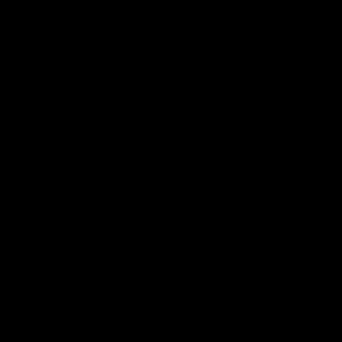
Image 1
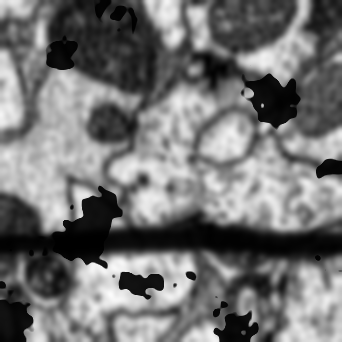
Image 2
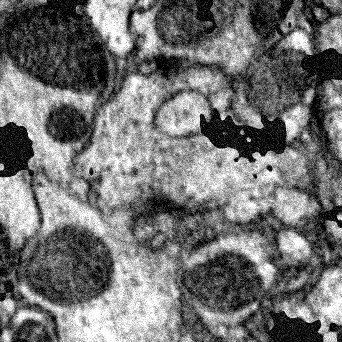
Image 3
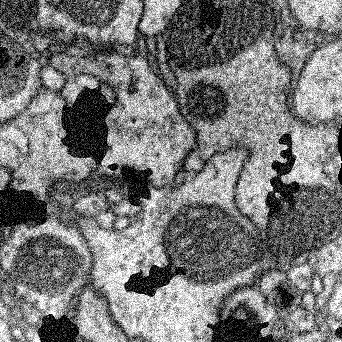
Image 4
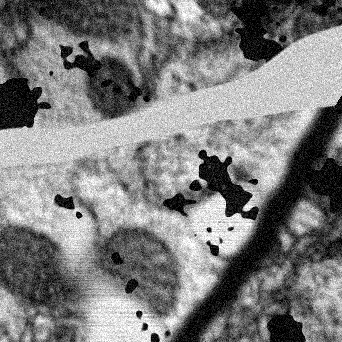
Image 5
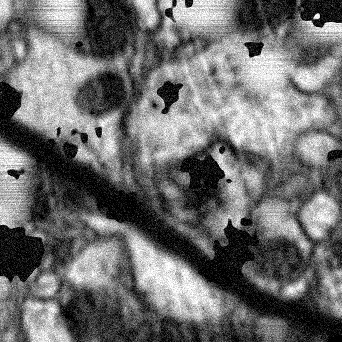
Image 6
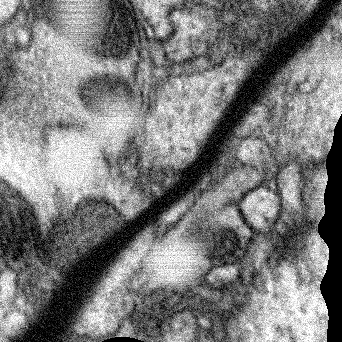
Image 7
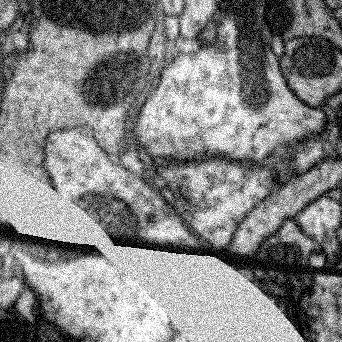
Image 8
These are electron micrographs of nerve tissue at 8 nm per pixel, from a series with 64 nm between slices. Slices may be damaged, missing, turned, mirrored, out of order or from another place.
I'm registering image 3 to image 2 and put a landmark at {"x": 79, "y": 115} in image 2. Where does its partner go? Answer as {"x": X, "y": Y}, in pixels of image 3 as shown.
{"x": 36, "y": 119}

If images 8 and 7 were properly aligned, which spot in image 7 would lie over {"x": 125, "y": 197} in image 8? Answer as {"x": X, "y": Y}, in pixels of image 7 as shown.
{"x": 114, "y": 200}

